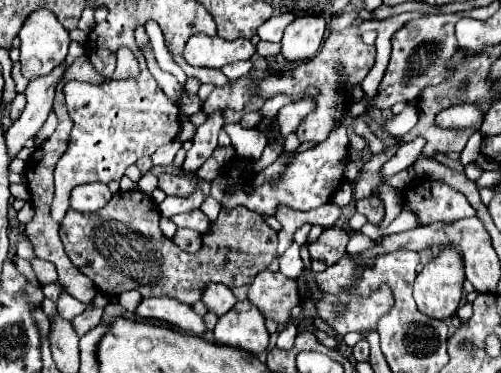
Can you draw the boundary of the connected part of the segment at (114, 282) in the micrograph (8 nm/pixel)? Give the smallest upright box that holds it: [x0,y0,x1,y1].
[59,191,279,305]

